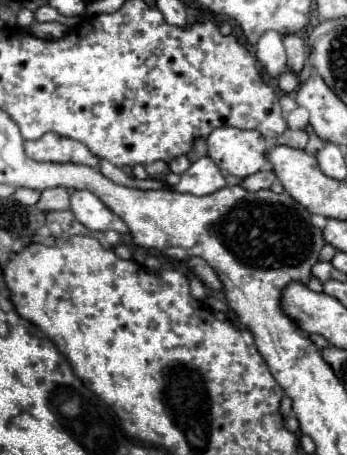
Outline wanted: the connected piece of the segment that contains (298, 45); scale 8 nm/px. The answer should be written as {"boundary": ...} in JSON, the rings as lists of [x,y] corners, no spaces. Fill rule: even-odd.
{"boundary":[[[290,34],[284,38],[284,48],[286,48],[286,54],[288,54],[288,70],[290,72],[300,72],[304,68],[304,62],[306,62],[306,44],[304,40],[298,36],[298,34]]]}

